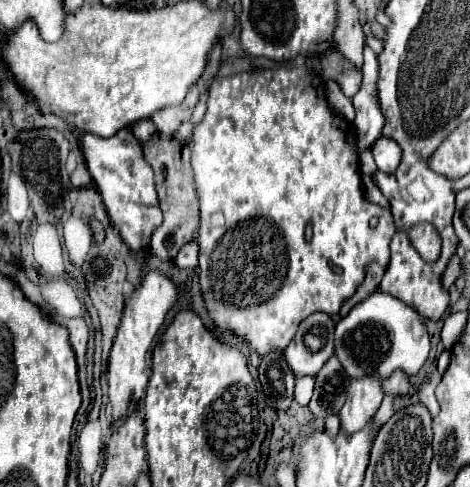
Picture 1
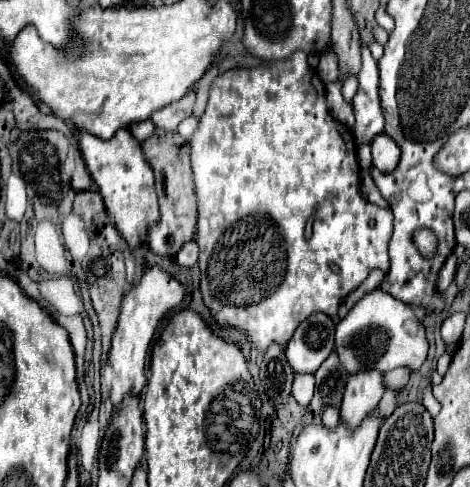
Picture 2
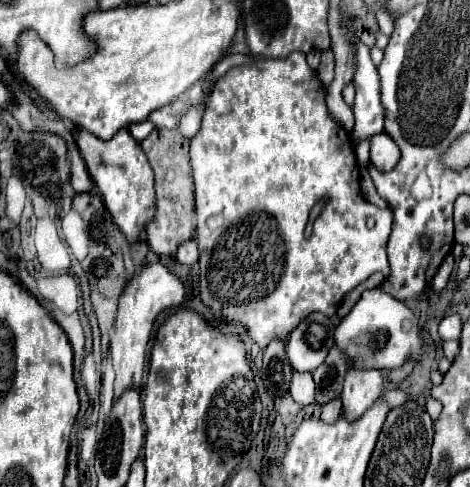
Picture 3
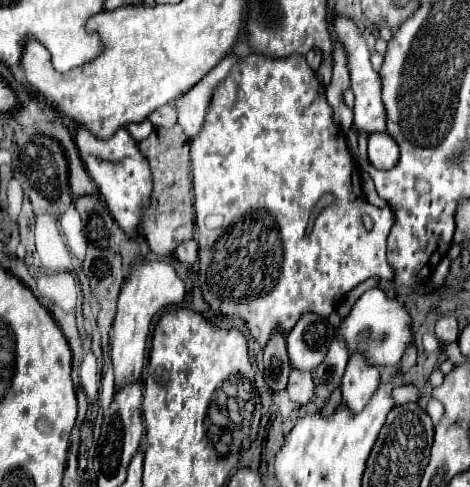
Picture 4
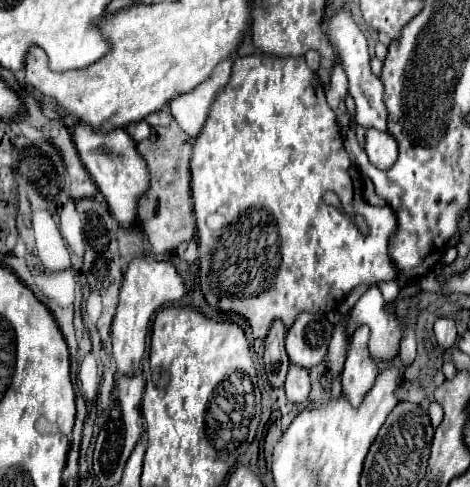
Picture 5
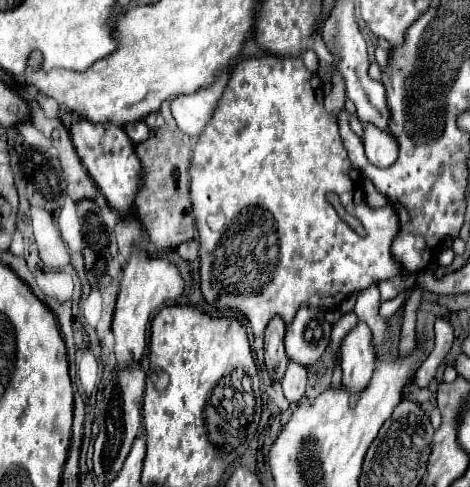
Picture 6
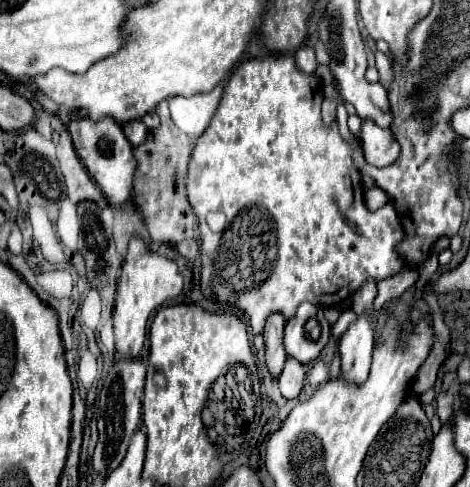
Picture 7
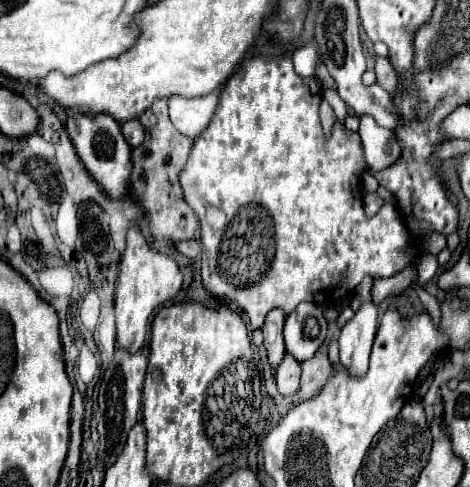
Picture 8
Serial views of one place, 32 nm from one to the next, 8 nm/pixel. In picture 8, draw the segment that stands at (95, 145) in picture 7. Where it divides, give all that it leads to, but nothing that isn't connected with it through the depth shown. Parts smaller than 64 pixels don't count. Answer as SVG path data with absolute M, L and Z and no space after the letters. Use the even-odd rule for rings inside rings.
M80 114L74 118L68 118L66 128L70 132L70 138L74 142L74 148L80 156L80 160L84 162L84 166L88 168L88 172L92 174L92 178L96 182L100 182L100 186L110 194L110 196L124 196L124 192L128 192L130 188L130 146L126 144L122 132L120 132L120 124L106 114L98 114L98 116L88 116L88 114Z

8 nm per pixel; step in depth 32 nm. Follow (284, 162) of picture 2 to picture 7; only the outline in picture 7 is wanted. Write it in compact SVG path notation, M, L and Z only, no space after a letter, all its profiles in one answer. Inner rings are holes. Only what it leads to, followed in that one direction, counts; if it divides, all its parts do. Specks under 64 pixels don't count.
M268 54L268 56L260 56L260 58L242 60L224 86L222 100L218 104L216 114L212 116L210 126L196 140L196 146L190 154L184 182L186 182L188 202L200 224L202 290L208 298L214 298L220 304L234 304L244 314L248 314L254 334L262 332L264 322L272 312L282 312L284 318L288 320L288 316L292 316L292 312L296 312L300 302L312 302L316 306L338 306L348 296L352 296L366 278L384 280L384 278L398 274L406 266L406 260L398 254L398 244L406 236L402 222L398 220L398 214L394 214L394 218L386 218L382 212L370 214L366 210L366 206L362 202L362 190L360 190L362 182L358 178L358 166L352 158L356 148L354 148L354 144L350 144L342 138L337 121L332 122L330 128L326 128L322 124L322 116L320 116L322 100L324 100L324 96L322 96L318 78L306 76L300 70L296 70L292 54L274 54L274 56Z

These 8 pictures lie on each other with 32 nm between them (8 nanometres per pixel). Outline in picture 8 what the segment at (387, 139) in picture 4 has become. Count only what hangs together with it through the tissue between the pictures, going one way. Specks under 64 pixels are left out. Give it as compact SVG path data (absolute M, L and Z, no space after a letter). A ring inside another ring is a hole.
M362 114L358 118L360 118L358 134L362 138L368 168L374 172L380 172L380 170L396 164L396 160L402 154L396 134L388 128L378 126L370 114Z

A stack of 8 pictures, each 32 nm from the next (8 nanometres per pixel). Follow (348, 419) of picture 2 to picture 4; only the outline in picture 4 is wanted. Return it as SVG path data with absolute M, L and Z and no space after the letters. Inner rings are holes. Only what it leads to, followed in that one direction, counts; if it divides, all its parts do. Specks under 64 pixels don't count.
M354 350L348 358L346 372L342 378L342 400L356 412L366 402L368 396L376 390L376 384L380 380L380 372L376 366L372 366L366 360L366 354L360 350Z

